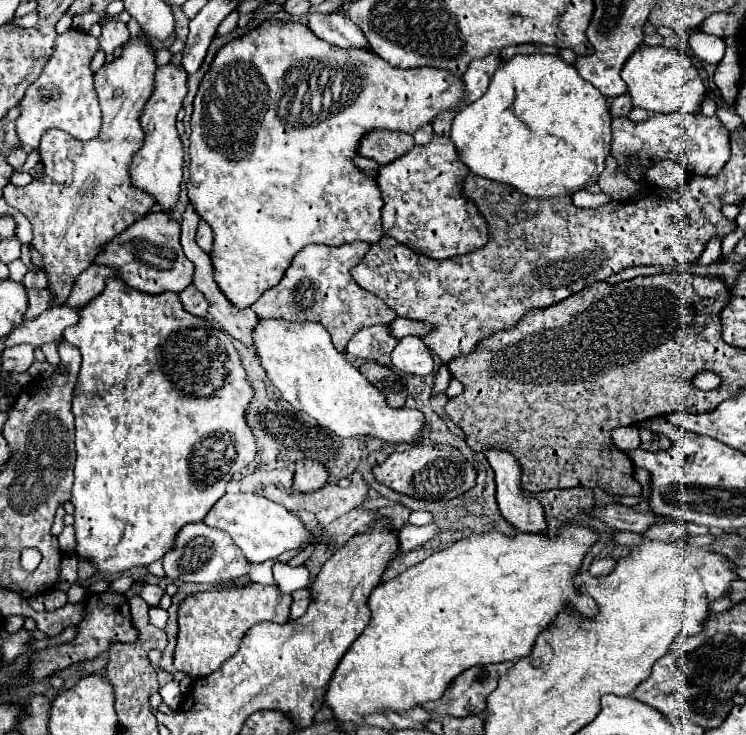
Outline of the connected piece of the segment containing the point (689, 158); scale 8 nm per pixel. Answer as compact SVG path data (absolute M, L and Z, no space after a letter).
M650 115L646 121L634 123L628 117L612 119L612 155L622 173L628 171L630 159L638 159L638 165L648 171L652 165L664 159L680 163L686 171L696 175L716 175L730 159L730 141L726 127L716 117L696 115Z

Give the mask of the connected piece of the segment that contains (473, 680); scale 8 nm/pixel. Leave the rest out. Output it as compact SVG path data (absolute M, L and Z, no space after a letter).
M508 661L470 667L468 671L462 671L456 679L452 679L448 691L444 693L444 699L422 703L420 707L438 717L480 715L484 711L484 699L496 689L500 675L504 675L512 665L514 663Z

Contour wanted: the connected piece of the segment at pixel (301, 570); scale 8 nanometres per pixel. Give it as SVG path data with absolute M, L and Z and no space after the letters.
M278 561L278 563L274 563L272 573L274 573L274 581L278 583L282 593L294 593L296 589L308 587L308 583L310 583L310 573L304 565L292 567L288 563Z

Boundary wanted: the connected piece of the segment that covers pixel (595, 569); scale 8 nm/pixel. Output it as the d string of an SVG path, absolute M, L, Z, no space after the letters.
M598 559L598 561L592 561L590 565L590 575L594 577L600 577L600 575L610 575L610 571L616 567L616 561L614 559Z

